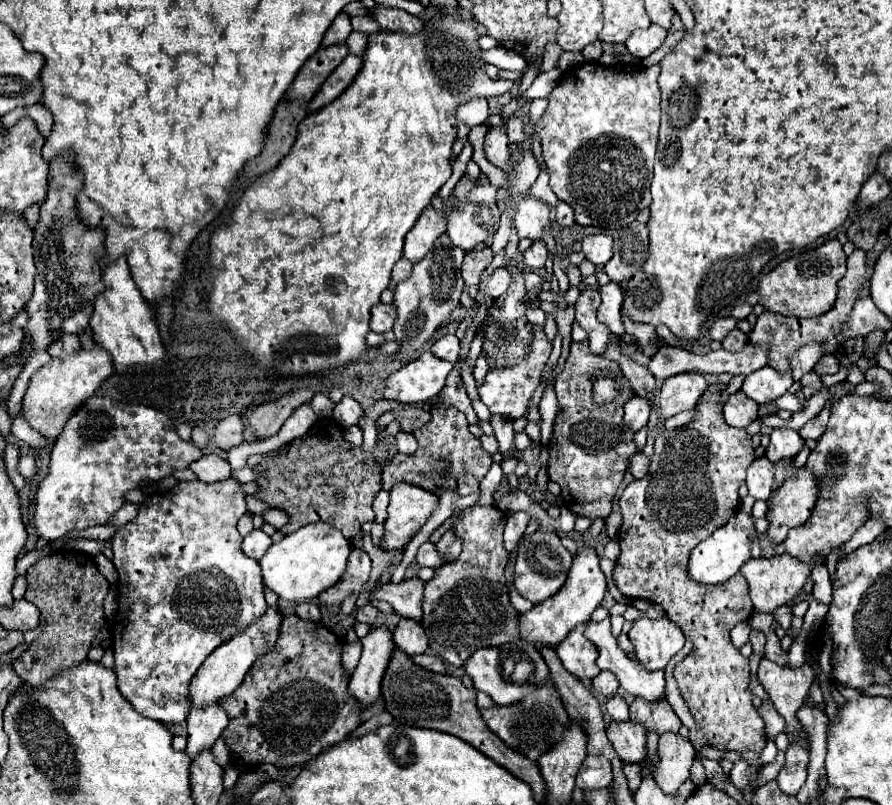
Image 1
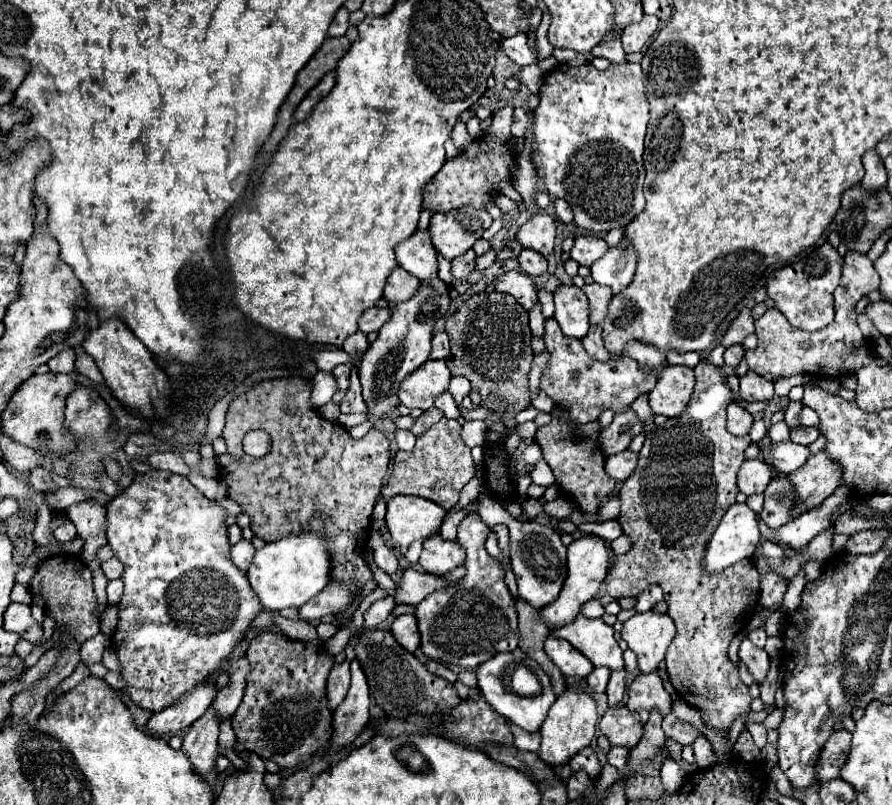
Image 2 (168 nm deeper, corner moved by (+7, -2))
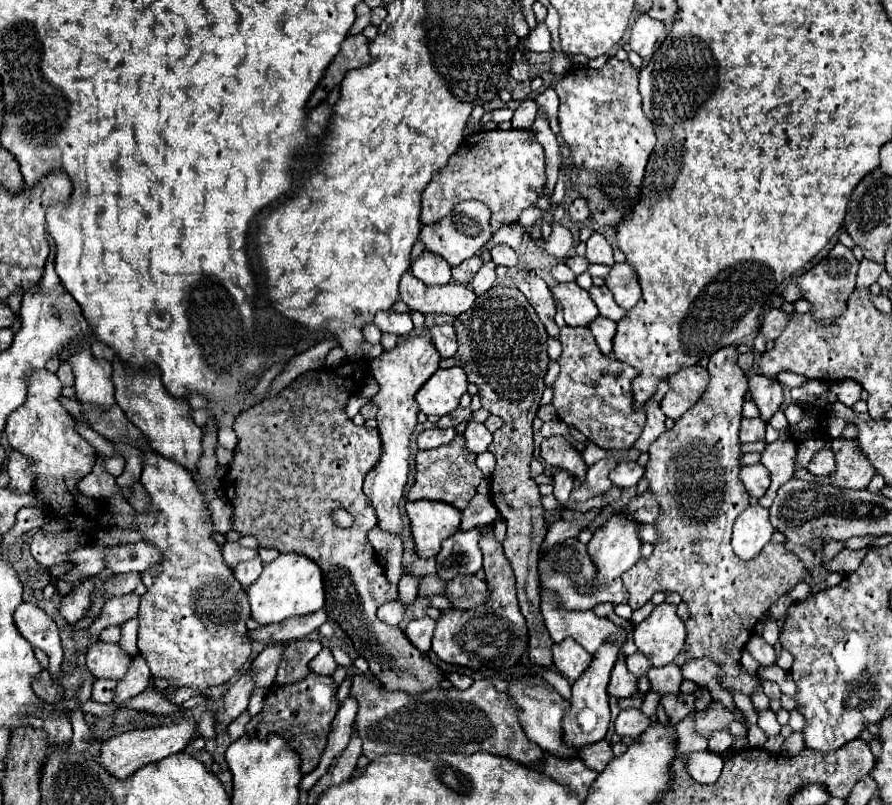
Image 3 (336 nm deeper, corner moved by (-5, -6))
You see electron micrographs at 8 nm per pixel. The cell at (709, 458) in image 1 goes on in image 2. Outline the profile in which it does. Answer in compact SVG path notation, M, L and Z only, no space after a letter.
M702 360L702 362L694 368L694 372L696 372L696 386L694 386L694 392L692 392L692 398L690 398L686 410L684 410L680 416L670 418L666 424L658 426L652 434L646 436L646 442L644 442L644 446L642 446L642 450L640 450L640 460L638 460L638 466L636 466L634 474L632 474L628 480L624 480L624 484L622 484L622 490L620 490L620 494L618 494L618 498L620 498L620 516L618 516L618 522L620 522L624 534L632 540L632 548L630 548L626 554L614 558L614 562L612 562L610 570L608 570L606 590L608 590L608 594L610 594L612 598L624 598L624 596L638 596L638 594L640 594L646 586L650 586L650 584L662 586L662 590L664 590L664 602L668 604L668 612L666 612L666 614L668 614L668 616L674 620L674 624L676 624L676 636L674 636L674 640L672 640L672 644L670 644L670 648L668 648L668 652L666 652L666 670L668 670L670 682L672 682L672 686L676 688L676 692L680 694L680 698L682 698L686 704L690 704L692 708L698 708L698 710L702 710L702 712L708 714L708 718L706 718L706 722L704 722L708 728L724 732L724 730L730 730L732 722L734 722L740 714L750 712L750 702L752 702L752 698L750 698L750 694L748 694L748 686L746 686L746 684L740 680L740 676L738 676L738 666L732 664L730 658L728 658L728 644L730 644L730 640L732 640L734 634L738 634L738 632L744 630L744 606L746 606L746 624L750 622L750 618L752 618L754 612L756 612L760 576L758 576L758 570L756 570L756 566L754 566L752 560L742 560L742 562L738 562L738 566L726 568L724 574L718 574L718 578L710 578L710 576L702 570L700 558L702 558L702 552L704 552L704 548L706 548L706 542L710 540L712 532L714 532L716 526L720 524L722 516L724 516L726 510L736 502L736 494L738 494L736 476L738 476L738 468L740 468L742 462L746 460L746 458L744 458L744 450L748 448L750 438L748 438L748 436L738 438L738 436L732 436L732 434L726 430L726 406L734 400L734 394L732 394L732 390L730 390L728 384L726 384L726 372L724 372L722 368L716 368L716 366L708 364L706 360Z

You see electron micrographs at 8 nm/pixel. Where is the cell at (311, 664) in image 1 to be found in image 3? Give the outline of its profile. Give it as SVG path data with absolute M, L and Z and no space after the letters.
M312 672L300 682L270 688L264 700L264 708L260 712L264 720L256 732L260 738L266 738L268 734L280 734L282 738L286 738L302 758L302 766L300 766L302 774L308 774L320 762L320 756L324 752L330 734L330 724L336 712L338 712L338 702L336 702L336 686L332 678Z

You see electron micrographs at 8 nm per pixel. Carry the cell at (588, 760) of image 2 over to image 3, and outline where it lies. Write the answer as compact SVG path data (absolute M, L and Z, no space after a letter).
M606 740L594 742L594 744L590 744L590 746L584 746L584 748L578 752L578 756L584 760L584 764L586 764L588 768L592 768L592 770L596 770L596 772L602 772L602 770L606 768L606 764L614 758L612 748L610 748L610 744L608 744Z

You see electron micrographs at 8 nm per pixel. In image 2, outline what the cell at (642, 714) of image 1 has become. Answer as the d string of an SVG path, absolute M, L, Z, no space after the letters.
M658 672L640 674L628 686L628 702L626 702L626 708L630 712L658 710L662 716L666 716L670 712L670 706L672 706L672 698L664 690Z

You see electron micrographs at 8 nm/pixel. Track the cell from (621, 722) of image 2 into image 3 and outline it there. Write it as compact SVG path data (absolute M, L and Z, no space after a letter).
M630 708L630 710L620 710L616 722L616 734L618 736L630 736L630 738L638 738L638 734L642 734L648 726L650 726L650 718L644 716L640 710Z

